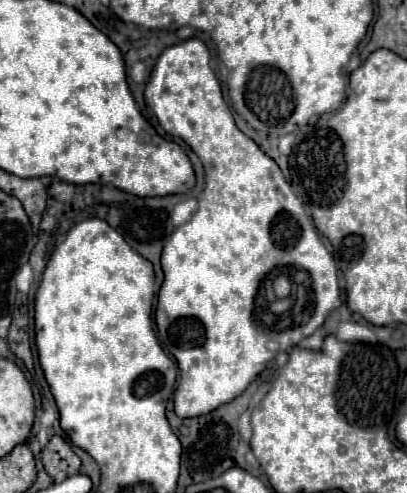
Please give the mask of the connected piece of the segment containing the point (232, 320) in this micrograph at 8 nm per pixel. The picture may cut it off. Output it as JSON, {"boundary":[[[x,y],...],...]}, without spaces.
{"boundary":[[[187,39],[183,43],[177,43],[173,47],[167,47],[153,71],[151,71],[151,77],[145,85],[145,101],[147,105],[155,111],[157,119],[159,119],[159,125],[173,137],[179,137],[183,139],[201,159],[203,167],[205,167],[205,191],[199,195],[199,209],[193,213],[191,221],[187,221],[185,225],[177,227],[173,231],[173,235],[167,239],[165,247],[163,247],[163,253],[161,253],[161,267],[163,267],[163,273],[165,273],[165,281],[159,289],[159,297],[157,297],[157,309],[155,309],[155,323],[157,323],[157,329],[159,329],[159,341],[161,345],[177,359],[177,365],[179,369],[179,380],[177,382],[177,389],[175,389],[175,413],[179,417],[199,417],[199,415],[205,415],[205,413],[211,413],[213,409],[233,401],[235,397],[239,397],[247,385],[265,369],[265,365],[275,357],[275,351],[269,349],[269,343],[275,341],[275,343],[281,343],[281,349],[291,349],[295,347],[303,337],[309,337],[317,327],[323,325],[325,317],[329,311],[337,309],[341,305],[341,291],[339,291],[339,279],[337,279],[337,267],[335,267],[335,261],[331,257],[331,253],[327,251],[325,243],[321,241],[319,233],[315,231],[313,223],[311,223],[311,217],[305,213],[305,207],[303,203],[299,201],[299,197],[291,191],[289,183],[285,181],[279,165],[269,157],[265,155],[259,145],[249,139],[245,133],[241,133],[233,121],[233,115],[227,107],[227,103],[223,101],[223,93],[221,93],[221,85],[209,65],[209,49],[205,47],[205,43],[201,39]]]}

